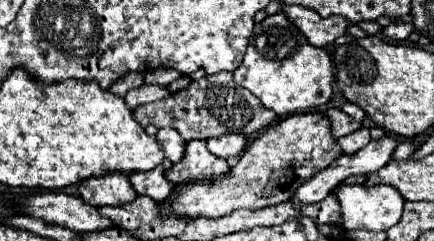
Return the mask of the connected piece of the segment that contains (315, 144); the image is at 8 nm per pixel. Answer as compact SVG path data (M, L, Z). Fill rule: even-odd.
M321 111L289 115L287 119L265 129L261 137L243 151L239 163L229 173L213 181L177 187L177 197L169 197L169 201L161 203L161 211L189 219L217 219L237 209L263 209L269 205L279 205L289 201L299 185L329 167L339 155L343 155L343 149L337 145L337 139L331 133L327 115Z

